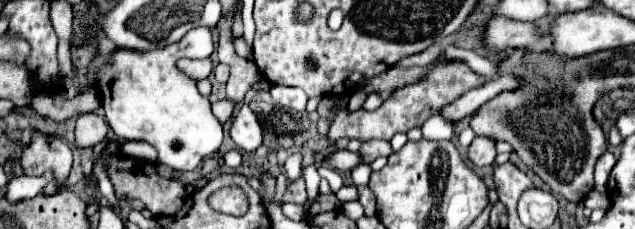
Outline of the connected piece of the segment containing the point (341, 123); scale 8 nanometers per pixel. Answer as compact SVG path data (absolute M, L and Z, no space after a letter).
M460 59L448 61L448 63L432 69L422 81L418 81L414 85L406 85L402 89L396 89L376 111L366 111L366 109L348 111L346 107L340 107L338 115L334 117L334 121L328 127L328 139L338 141L342 137L348 137L348 139L360 139L360 141L370 141L370 139L390 141L392 135L396 135L398 131L406 133L412 127L420 127L428 117L440 115L440 107L452 103L454 99L458 99L460 95L464 95L466 91L470 91L474 87L480 87L482 83L484 83L484 77L470 71L470 67L464 61L460 61Z

